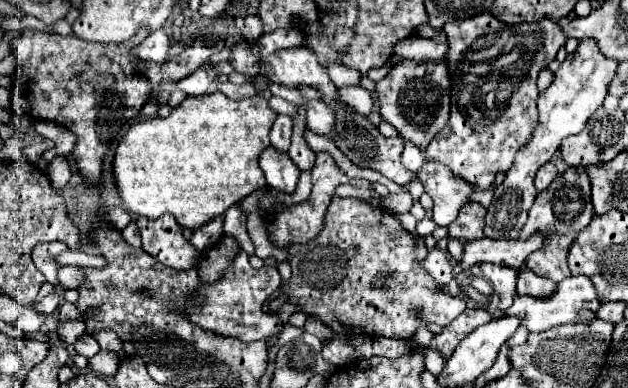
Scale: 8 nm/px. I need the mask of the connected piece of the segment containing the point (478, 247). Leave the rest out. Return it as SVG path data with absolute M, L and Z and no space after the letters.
M487 237L479 241L463 243L461 269L469 269L475 263L495 263L507 267L521 267L529 253L543 247L543 237L533 237L527 241L491 241Z

